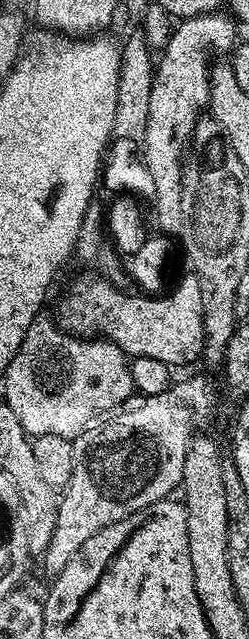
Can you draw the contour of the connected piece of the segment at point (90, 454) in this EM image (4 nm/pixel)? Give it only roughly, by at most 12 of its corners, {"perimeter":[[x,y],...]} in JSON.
{"perimeter":[[206,377],[130,396],[73,438],[40,557],[50,575],[96,531],[181,486]]}

